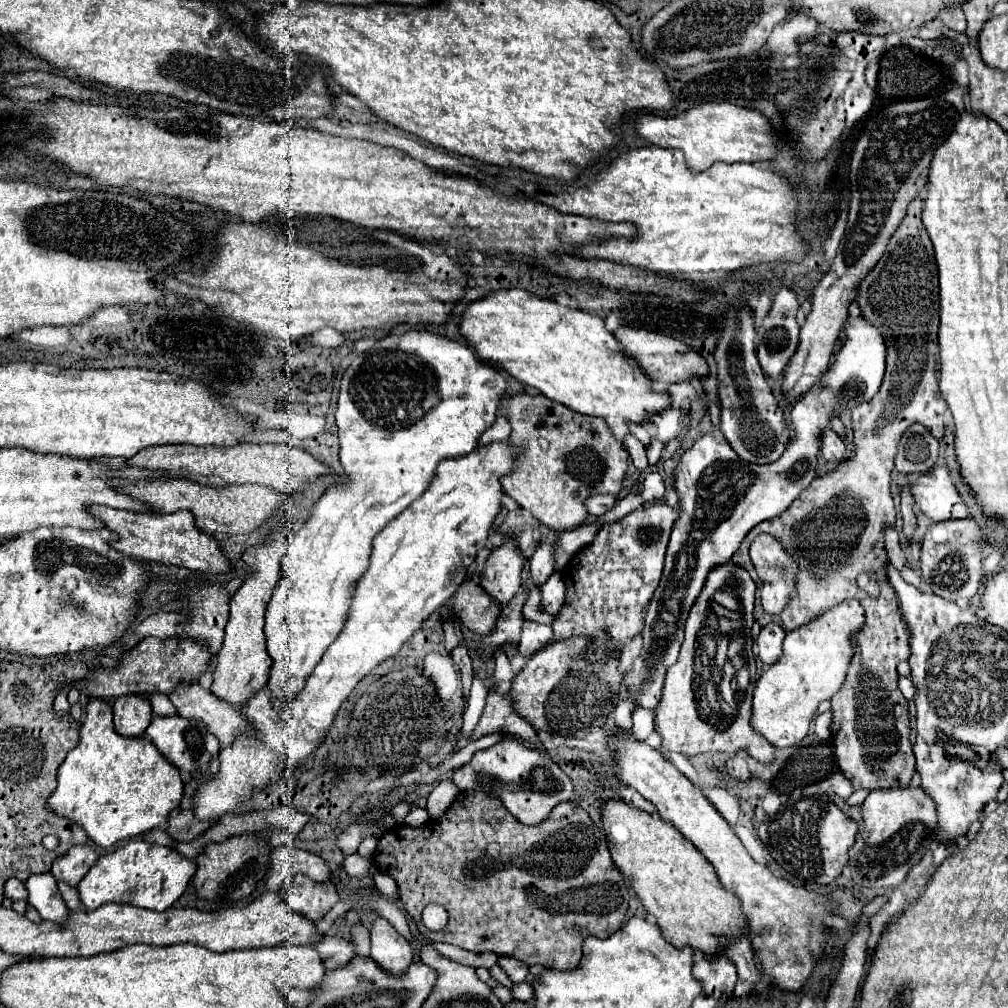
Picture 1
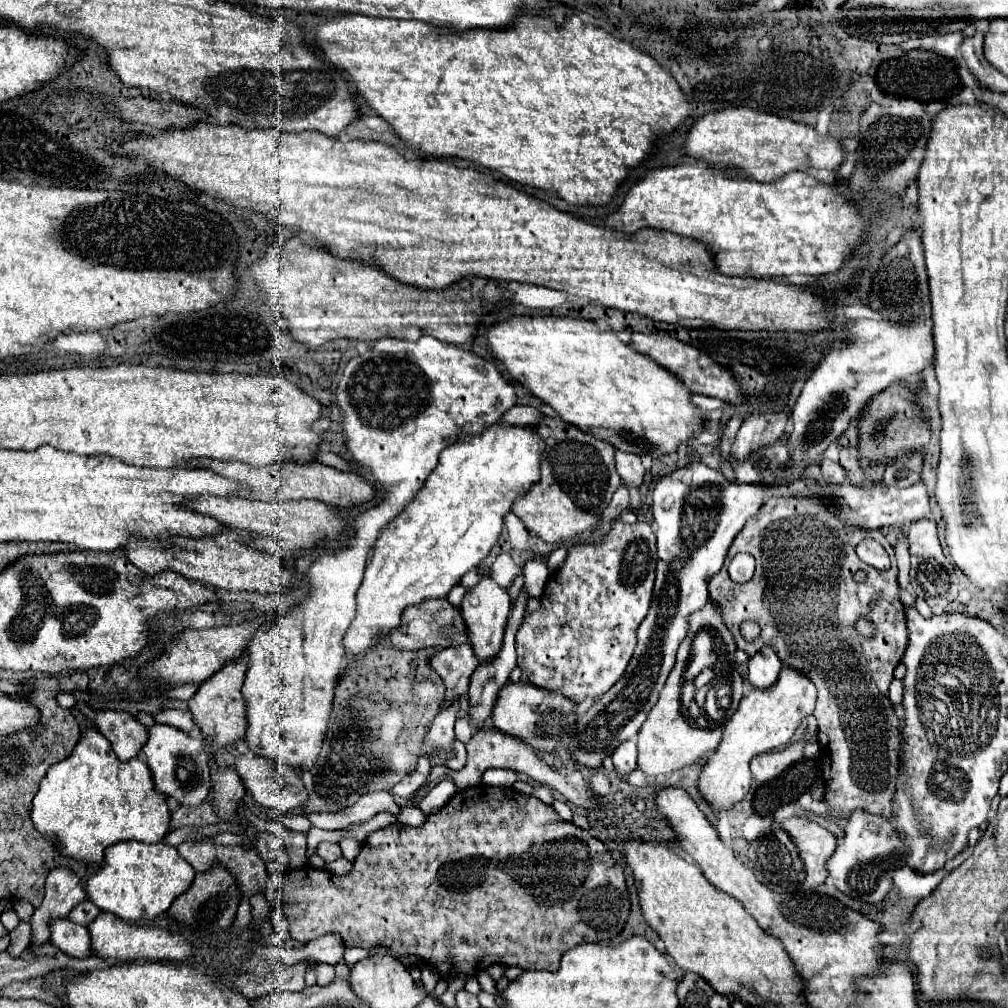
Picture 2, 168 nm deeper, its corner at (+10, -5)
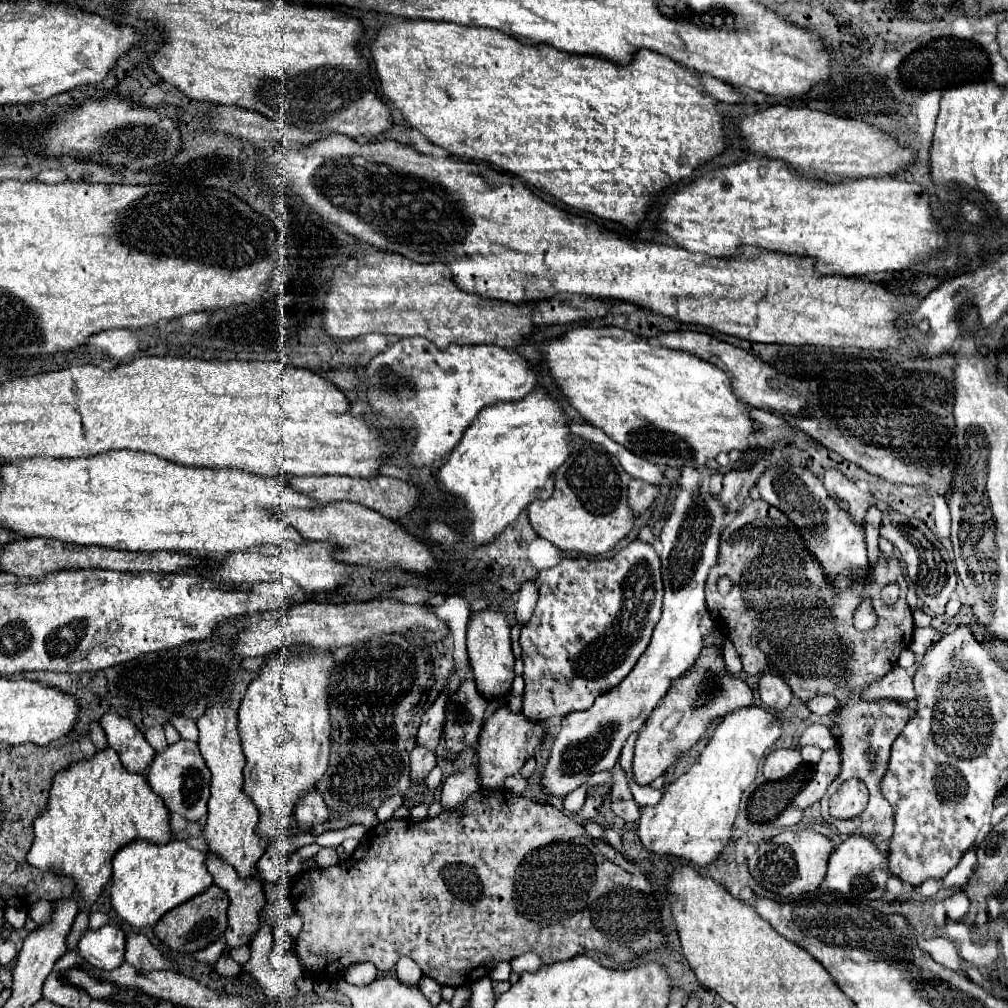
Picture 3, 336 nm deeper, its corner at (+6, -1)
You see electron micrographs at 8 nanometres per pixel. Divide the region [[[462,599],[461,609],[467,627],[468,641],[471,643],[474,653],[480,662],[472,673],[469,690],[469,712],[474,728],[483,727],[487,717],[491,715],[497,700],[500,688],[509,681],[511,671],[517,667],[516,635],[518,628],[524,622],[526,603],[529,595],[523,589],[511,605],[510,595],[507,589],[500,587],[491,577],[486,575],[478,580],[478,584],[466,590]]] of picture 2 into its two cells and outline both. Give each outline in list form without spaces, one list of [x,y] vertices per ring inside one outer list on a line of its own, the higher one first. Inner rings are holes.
[[[488,575],[481,577],[478,584],[467,589],[465,594],[459,609],[461,609],[462,618],[464,618],[467,627],[468,641],[471,643],[479,662],[489,662],[489,659],[495,658],[498,651],[501,650],[507,619],[509,619],[511,610],[510,595],[507,589],[500,587]]]
[[[520,589],[520,593],[516,597],[516,601],[511,605],[511,610],[509,613],[509,619],[507,619],[507,624],[505,628],[505,634],[502,640],[501,650],[498,651],[495,658],[489,659],[489,662],[480,662],[480,665],[476,667],[474,673],[472,673],[470,679],[469,690],[467,691],[470,697],[469,701],[469,712],[471,716],[471,722],[474,728],[483,727],[484,722],[487,717],[491,715],[492,709],[494,709],[494,704],[497,700],[498,692],[500,688],[506,685],[509,681],[511,671],[517,667],[517,651],[516,651],[516,635],[518,628],[522,626],[524,622],[524,616],[526,614],[526,603],[528,601],[529,595],[523,589]]]

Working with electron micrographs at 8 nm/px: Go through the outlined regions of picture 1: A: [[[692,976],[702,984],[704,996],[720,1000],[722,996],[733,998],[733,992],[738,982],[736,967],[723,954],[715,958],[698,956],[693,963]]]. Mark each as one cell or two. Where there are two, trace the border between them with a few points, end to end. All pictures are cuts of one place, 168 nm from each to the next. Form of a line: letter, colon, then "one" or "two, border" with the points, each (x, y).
A: one

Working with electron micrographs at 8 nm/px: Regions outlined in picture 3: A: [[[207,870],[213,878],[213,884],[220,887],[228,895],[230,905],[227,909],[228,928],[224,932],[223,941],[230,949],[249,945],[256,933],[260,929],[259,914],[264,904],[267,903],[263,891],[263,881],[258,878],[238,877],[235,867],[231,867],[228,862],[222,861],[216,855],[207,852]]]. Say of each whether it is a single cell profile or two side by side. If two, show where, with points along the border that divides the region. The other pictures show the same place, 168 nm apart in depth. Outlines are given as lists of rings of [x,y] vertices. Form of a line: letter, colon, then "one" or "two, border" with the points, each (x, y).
A: one

